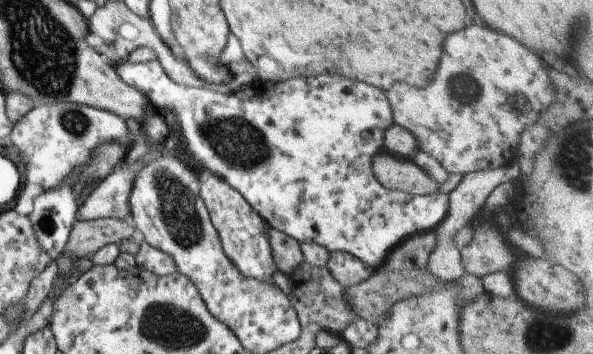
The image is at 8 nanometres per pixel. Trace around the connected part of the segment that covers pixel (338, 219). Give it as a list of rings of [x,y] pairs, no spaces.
[[[158,60],[147,63],[123,62],[115,68],[118,76],[129,86],[137,88],[153,104],[156,110],[163,117],[174,117],[179,122],[179,134],[183,140],[183,149],[189,164],[193,166],[201,175],[217,176],[227,182],[234,190],[237,190],[247,200],[247,203],[257,212],[271,228],[287,234],[297,243],[316,243],[323,246],[330,253],[344,251],[359,258],[367,267],[373,270],[380,270],[384,264],[387,252],[395,246],[401,244],[401,240],[409,239],[415,234],[427,233],[436,230],[439,224],[448,216],[449,198],[445,194],[436,193],[433,195],[411,195],[397,190],[387,190],[373,174],[372,161],[374,157],[383,150],[383,138],[386,130],[394,123],[392,111],[385,94],[369,84],[361,84],[355,80],[347,80],[343,76],[331,76],[331,74],[319,74],[319,76],[309,76],[309,78],[291,78],[287,82],[256,82],[247,85],[242,91],[236,94],[223,94],[211,88],[192,88],[188,85],[174,82],[163,71]]]

